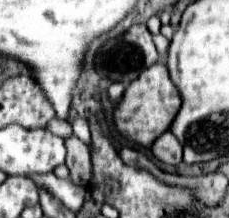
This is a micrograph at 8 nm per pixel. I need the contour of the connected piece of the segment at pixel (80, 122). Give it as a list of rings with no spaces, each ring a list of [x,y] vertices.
[[[77,117],[77,119],[73,119],[73,133],[81,139],[81,141],[85,141],[87,145],[89,145],[89,141],[91,141],[91,133],[89,133],[89,125],[87,125],[87,121],[83,119],[83,117]]]

